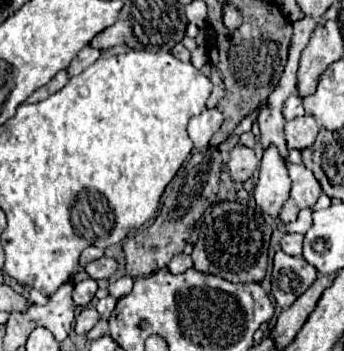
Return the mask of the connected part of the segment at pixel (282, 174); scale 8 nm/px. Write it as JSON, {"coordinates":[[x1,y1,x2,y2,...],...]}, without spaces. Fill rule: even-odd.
{"coordinates":[[270,145,264,149,259,167,258,183,254,189,256,203,260,209,272,217,278,217,280,207,284,205,288,193,290,193,290,177,286,161,280,157,276,145]]}

